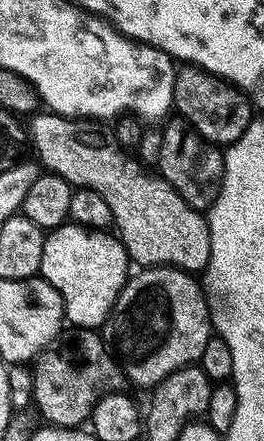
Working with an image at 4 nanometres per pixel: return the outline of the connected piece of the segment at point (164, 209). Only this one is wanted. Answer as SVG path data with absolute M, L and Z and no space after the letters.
M53 112L35 113L32 126L32 146L38 149L37 161L51 174L59 174L71 187L100 192L112 211L112 226L122 239L131 263L135 267L175 266L177 270L205 271L210 255L210 224L207 215L191 206L157 172L151 172L133 153L97 138L90 130L81 130L77 121Z

